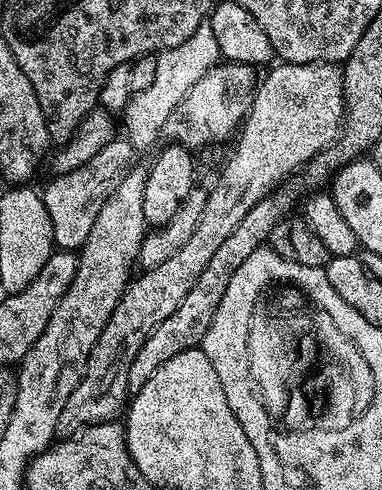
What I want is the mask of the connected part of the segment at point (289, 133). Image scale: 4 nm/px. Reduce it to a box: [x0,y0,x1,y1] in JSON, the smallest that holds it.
[56,61,346,435]

